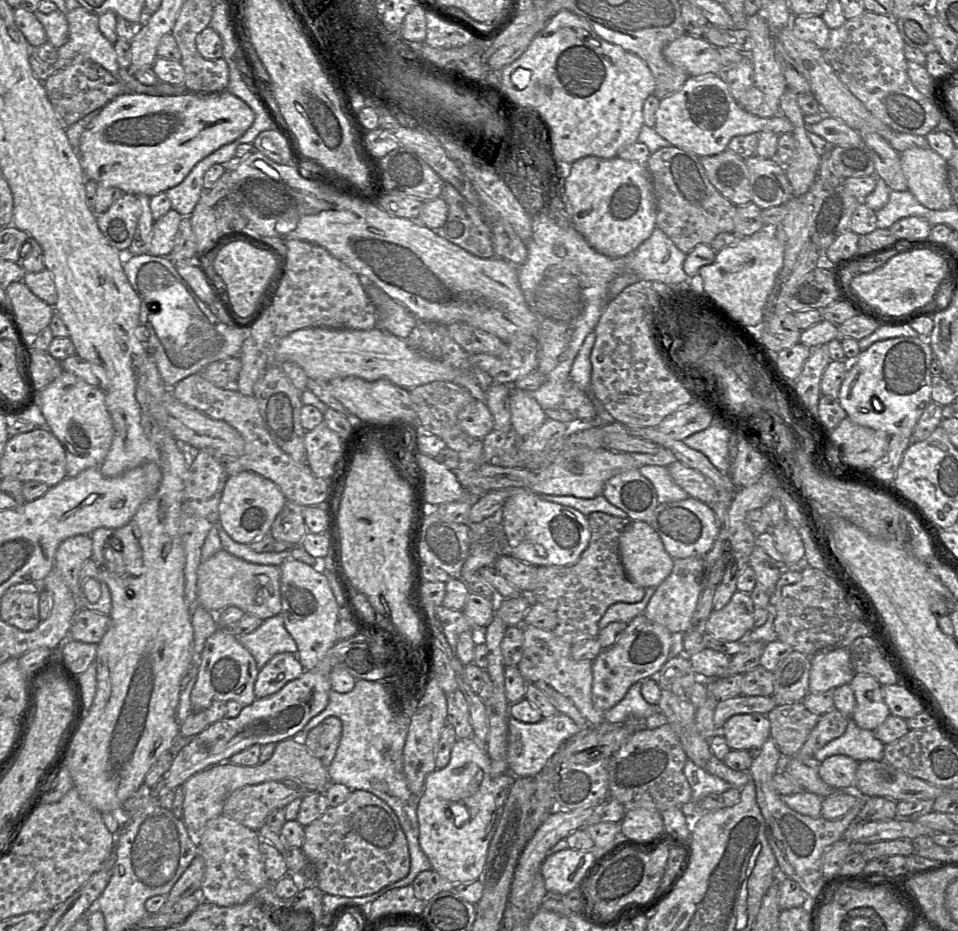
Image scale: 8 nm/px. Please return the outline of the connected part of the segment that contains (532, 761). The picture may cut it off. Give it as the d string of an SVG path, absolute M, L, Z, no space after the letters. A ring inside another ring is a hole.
M561 713L542 718L536 723L526 723L510 716L508 721L508 746L506 761L509 772L515 777L535 776L560 746L581 730L569 716Z

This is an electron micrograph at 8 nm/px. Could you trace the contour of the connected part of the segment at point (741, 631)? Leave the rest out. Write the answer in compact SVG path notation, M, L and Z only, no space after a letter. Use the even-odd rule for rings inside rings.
M735 591L730 601L720 610L712 610L706 622L706 632L713 637L726 641L739 641L754 628L754 604L750 594Z

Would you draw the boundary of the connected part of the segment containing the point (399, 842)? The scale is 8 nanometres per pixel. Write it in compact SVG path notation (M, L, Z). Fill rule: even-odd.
M351 791L345 802L328 807L321 817L304 827L304 832L305 840L301 849L316 872L317 887L324 894L363 897L377 893L409 873L409 848L398 817L387 803L368 791Z

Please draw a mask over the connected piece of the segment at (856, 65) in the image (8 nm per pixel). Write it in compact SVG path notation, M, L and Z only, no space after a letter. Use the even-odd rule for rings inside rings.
M865 10L860 16L830 30L823 53L841 82L871 114L894 131L926 136L936 130L942 116L932 101L912 84L907 74L904 46L893 17Z

